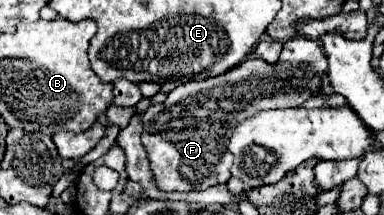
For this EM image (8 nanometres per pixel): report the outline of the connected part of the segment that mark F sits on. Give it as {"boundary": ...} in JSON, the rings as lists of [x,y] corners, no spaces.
{"boundary":[[[293,37],[283,45],[281,59],[275,65],[269,65],[263,59],[247,57],[241,65],[237,65],[235,69],[219,77],[181,83],[179,87],[175,87],[163,103],[153,105],[143,113],[141,141],[151,163],[151,173],[157,189],[159,191],[203,191],[213,185],[227,183],[231,177],[229,169],[233,165],[233,157],[231,153],[227,153],[227,133],[231,133],[233,125],[265,109],[299,107],[303,101],[319,93],[319,85],[323,83],[325,73],[327,73],[327,57],[319,47],[319,43],[307,37]]]}

